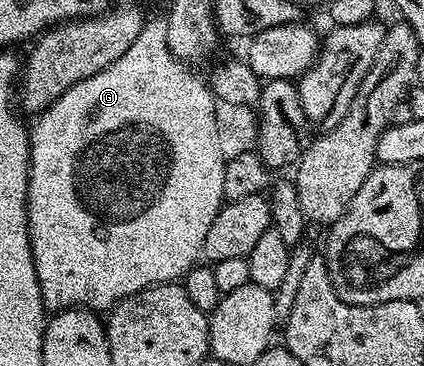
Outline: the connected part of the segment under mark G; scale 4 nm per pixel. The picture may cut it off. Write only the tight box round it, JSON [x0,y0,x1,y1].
[26,19,227,313]

